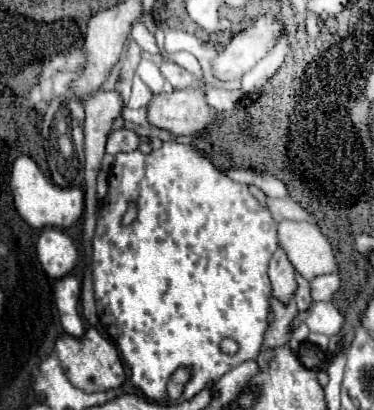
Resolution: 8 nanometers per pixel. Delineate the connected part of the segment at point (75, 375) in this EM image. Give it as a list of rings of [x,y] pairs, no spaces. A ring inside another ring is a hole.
[[[88,327],[86,333],[82,335],[82,339],[76,339],[76,337],[70,337],[70,335],[58,337],[52,353],[58,357],[64,373],[66,373],[66,379],[74,387],[82,389],[84,393],[116,389],[124,381],[124,365],[118,357],[116,347],[110,341],[106,341],[94,327]]]

